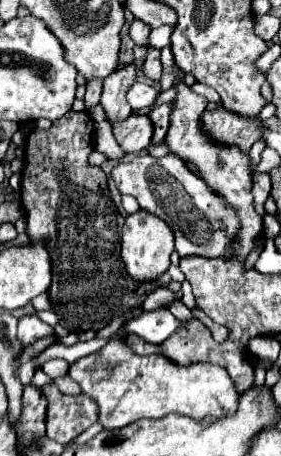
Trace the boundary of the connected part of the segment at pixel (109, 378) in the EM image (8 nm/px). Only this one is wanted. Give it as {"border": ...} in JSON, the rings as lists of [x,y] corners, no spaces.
{"border":[[[112,339],[98,353],[70,365],[70,377],[80,383],[82,393],[96,399],[100,407],[98,423],[102,423],[104,429],[120,429],[138,419],[160,419],[170,413],[188,415],[208,427],[236,413],[240,393],[226,369],[206,363],[182,367],[166,361],[162,355],[140,357],[124,342],[124,339]]]}

